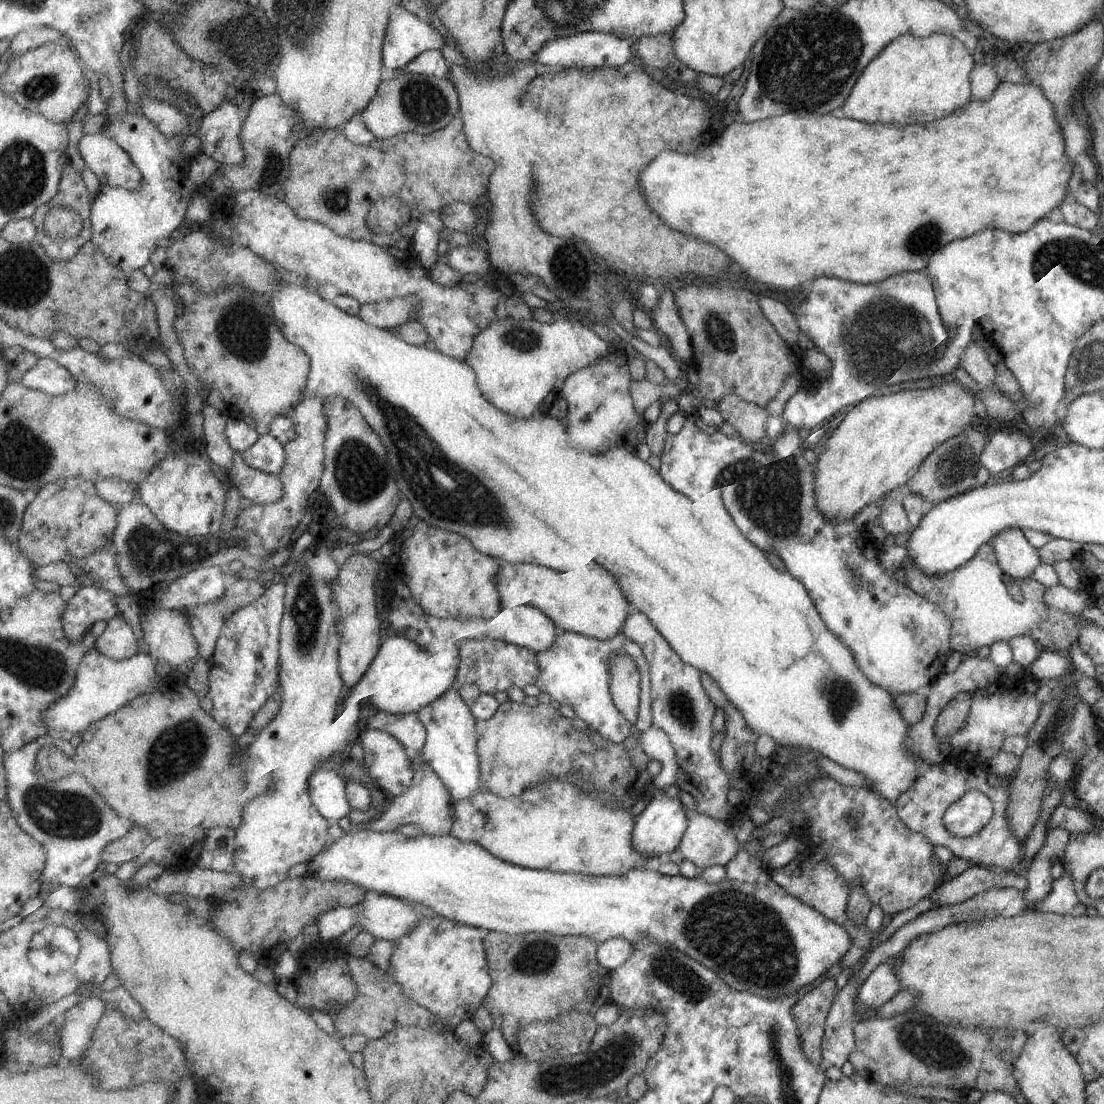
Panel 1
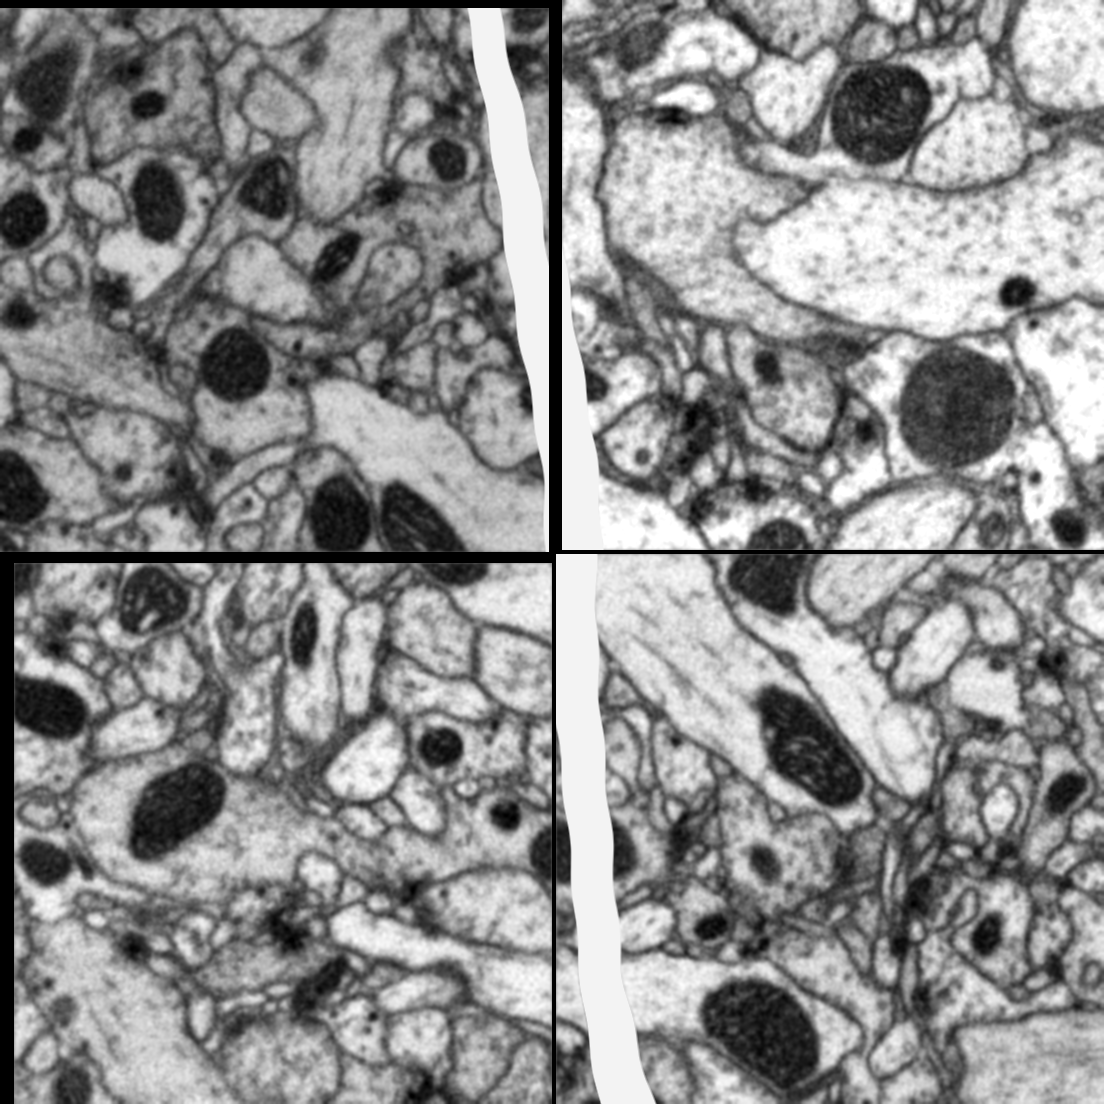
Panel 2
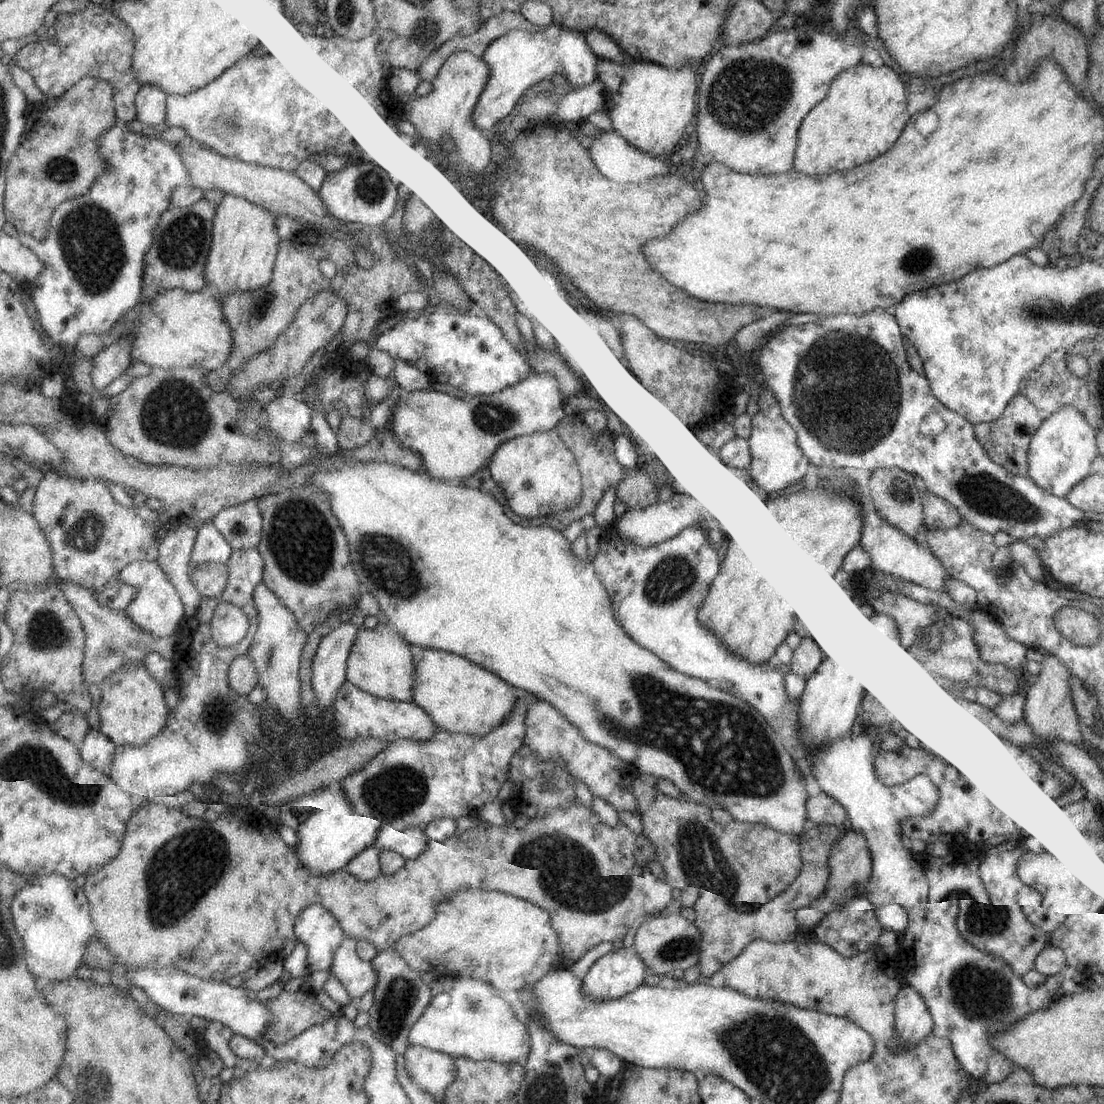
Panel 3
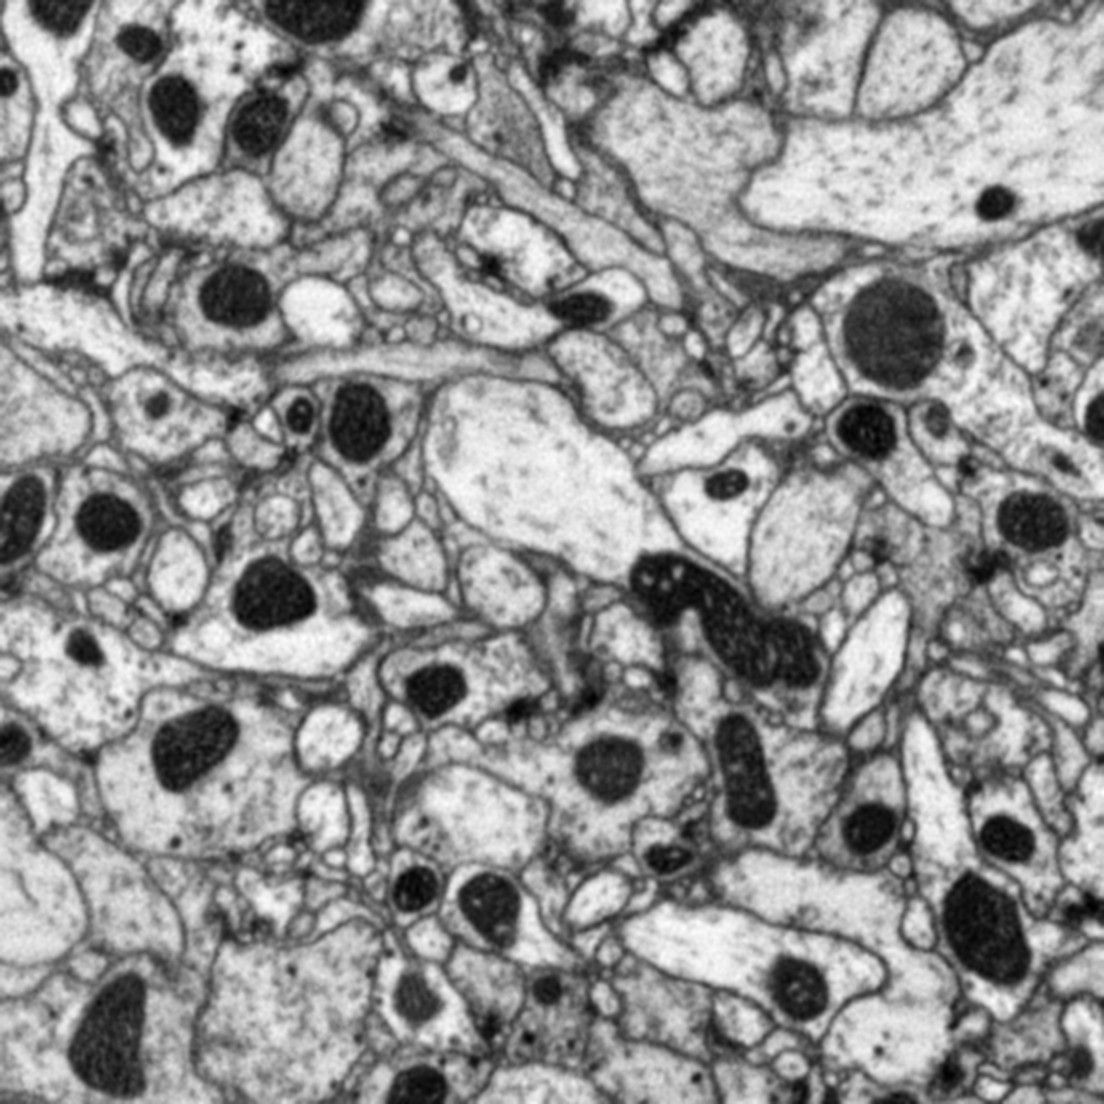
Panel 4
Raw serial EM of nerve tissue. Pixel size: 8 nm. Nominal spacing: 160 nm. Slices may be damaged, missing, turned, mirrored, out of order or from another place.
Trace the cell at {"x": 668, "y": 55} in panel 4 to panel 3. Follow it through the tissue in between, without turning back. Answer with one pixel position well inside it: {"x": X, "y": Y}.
{"x": 620, "y": 161}

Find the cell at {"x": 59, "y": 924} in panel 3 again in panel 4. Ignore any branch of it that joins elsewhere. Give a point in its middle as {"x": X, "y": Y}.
{"x": 53, "y": 800}

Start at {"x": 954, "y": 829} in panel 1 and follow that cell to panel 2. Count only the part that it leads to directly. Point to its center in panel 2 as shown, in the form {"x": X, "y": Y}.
{"x": 949, "y": 992}

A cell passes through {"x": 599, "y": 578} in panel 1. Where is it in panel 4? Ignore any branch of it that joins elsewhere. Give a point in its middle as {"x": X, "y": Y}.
{"x": 498, "y": 587}

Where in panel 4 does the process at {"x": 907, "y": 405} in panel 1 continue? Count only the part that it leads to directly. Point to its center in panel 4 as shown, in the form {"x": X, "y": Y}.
{"x": 805, "y": 532}

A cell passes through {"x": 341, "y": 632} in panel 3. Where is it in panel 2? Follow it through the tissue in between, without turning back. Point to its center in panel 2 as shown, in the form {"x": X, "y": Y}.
{"x": 363, "y": 630}

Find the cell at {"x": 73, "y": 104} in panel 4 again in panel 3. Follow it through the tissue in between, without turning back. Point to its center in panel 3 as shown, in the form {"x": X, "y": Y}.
{"x": 10, "y": 254}

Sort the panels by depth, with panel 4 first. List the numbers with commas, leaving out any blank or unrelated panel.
4, 3, 2, 1

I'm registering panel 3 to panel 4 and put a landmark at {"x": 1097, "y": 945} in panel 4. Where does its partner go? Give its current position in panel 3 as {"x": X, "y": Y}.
{"x": 1103, "y": 1006}

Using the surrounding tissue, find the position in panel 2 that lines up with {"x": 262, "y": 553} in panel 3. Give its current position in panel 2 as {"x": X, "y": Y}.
{"x": 293, "y": 508}

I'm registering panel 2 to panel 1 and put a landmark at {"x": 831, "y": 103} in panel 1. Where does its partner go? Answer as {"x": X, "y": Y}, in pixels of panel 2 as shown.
{"x": 898, "y": 168}

